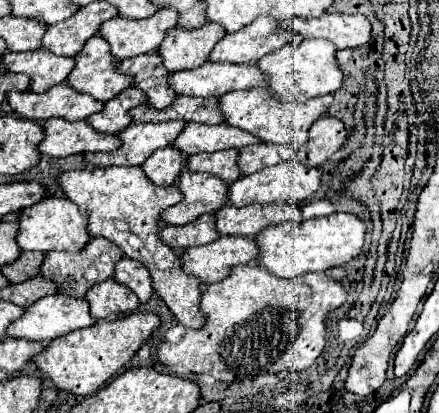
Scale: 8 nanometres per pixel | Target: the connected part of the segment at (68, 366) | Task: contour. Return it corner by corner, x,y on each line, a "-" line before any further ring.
128,314
124,318
118,318
114,322
98,320
98,324
86,328
86,330
74,330
66,336
60,336
52,340
38,356
34,356
32,362
38,364
40,372
54,382
56,388
92,396
96,394
112,376
118,374
118,370
134,358
134,354
146,344
146,340
160,328
160,318
156,314

